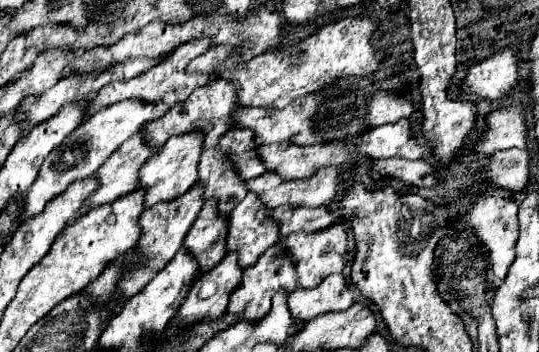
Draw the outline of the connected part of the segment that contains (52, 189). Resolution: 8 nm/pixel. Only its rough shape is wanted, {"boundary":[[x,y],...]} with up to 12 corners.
{"boundary":[[171,106],[101,108],[45,158],[19,220],[41,214]]}

